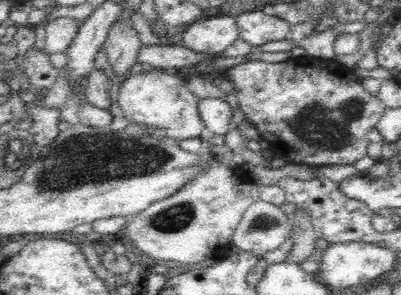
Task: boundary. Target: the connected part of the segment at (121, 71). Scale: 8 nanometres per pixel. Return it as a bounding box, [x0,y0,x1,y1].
[103,18,141,79]

